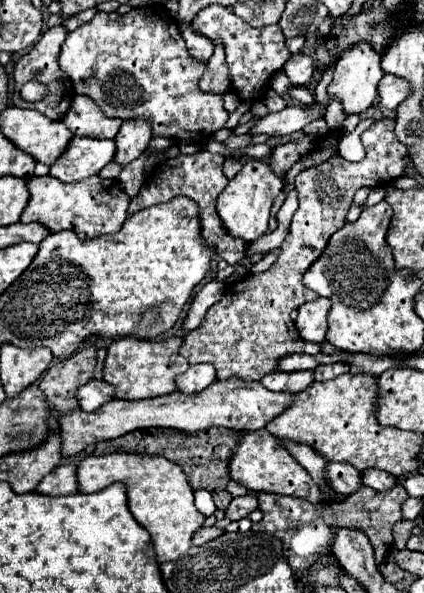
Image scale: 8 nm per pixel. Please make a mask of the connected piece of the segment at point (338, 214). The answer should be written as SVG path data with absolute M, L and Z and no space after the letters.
M384 118L374 122L362 132L362 142L366 148L366 158L352 164L340 156L308 168L296 176L296 190L300 206L292 216L290 230L284 244L280 246L280 256L276 264L262 274L246 274L244 280L226 286L220 302L210 306L206 320L198 330L184 336L180 354L190 364L208 362L216 368L216 378L226 380L238 376L244 382L260 380L264 374L278 370L278 360L288 354L304 352L304 340L298 336L290 312L304 302L320 298L316 292L302 284L302 276L318 254L324 252L326 240L346 224L346 212L350 210L352 198L360 188L378 188L388 180L402 176L408 152L406 146L394 134L394 120Z

